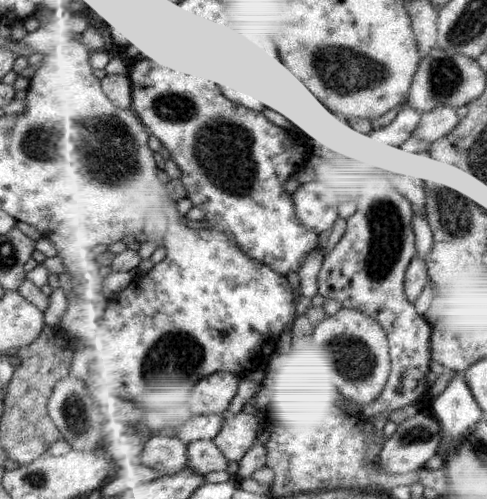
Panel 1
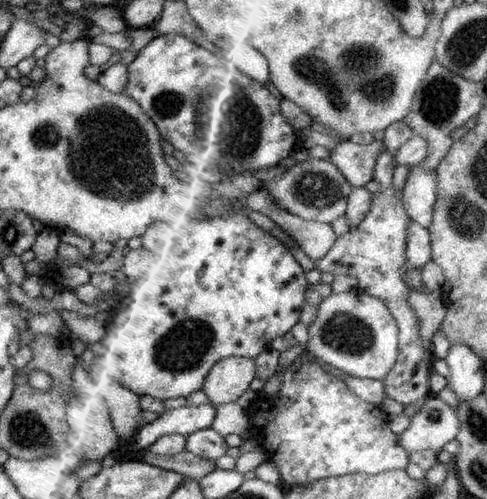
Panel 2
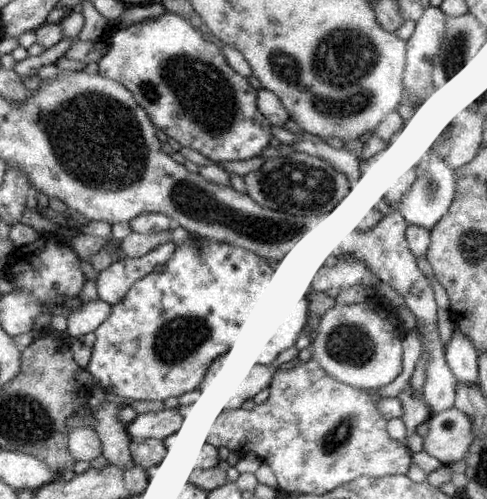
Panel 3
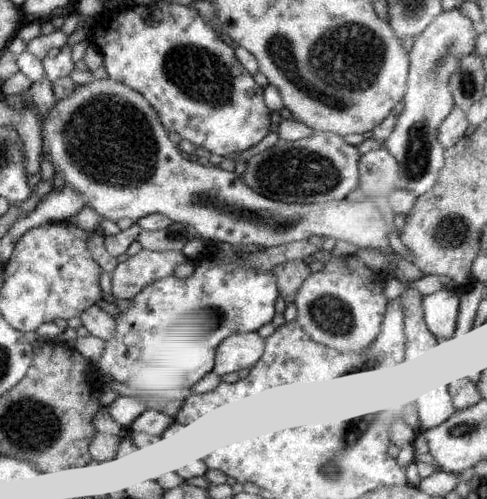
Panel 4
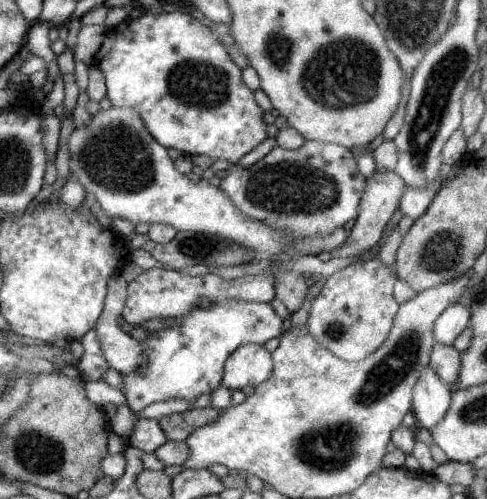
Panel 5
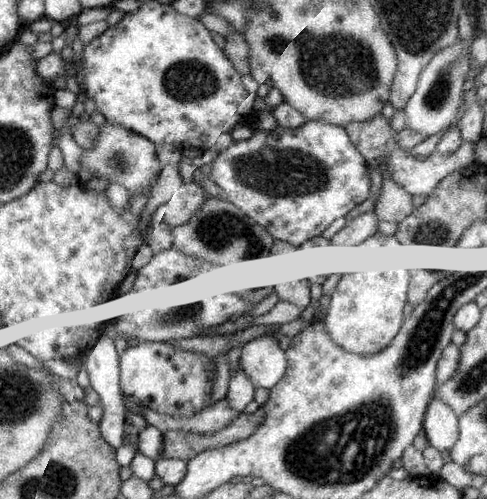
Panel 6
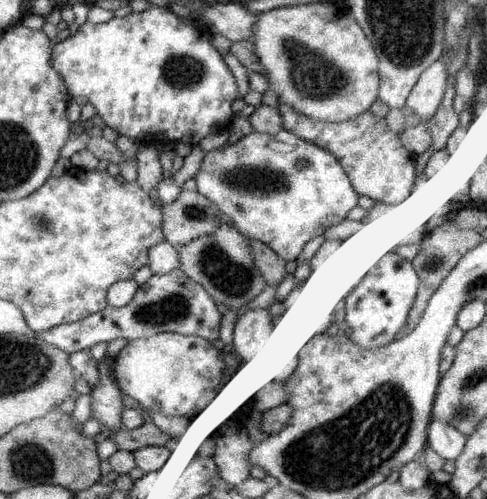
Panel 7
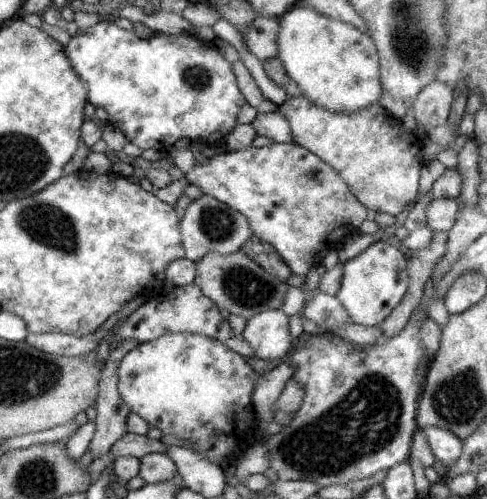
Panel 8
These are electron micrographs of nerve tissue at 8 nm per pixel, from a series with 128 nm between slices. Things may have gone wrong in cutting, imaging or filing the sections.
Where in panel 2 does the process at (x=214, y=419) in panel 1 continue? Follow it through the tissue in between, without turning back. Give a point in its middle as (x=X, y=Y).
(x=185, y=422)

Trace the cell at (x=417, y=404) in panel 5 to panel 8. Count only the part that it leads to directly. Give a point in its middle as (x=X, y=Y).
(x=446, y=447)

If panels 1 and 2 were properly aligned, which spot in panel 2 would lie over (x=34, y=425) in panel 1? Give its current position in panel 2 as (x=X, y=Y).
(x=38, y=409)

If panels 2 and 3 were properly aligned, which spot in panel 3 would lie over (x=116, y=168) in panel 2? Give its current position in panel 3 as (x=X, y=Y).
(x=106, y=151)

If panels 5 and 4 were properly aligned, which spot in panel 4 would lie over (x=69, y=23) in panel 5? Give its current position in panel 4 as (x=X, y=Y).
(x=64, y=6)

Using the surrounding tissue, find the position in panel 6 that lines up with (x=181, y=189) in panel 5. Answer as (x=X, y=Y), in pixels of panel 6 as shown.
(x=173, y=181)

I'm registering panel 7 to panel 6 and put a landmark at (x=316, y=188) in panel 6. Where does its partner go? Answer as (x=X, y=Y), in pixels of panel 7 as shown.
(x=299, y=194)

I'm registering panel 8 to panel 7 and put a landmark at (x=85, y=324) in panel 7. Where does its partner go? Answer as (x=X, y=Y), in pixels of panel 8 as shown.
(x=92, y=330)

